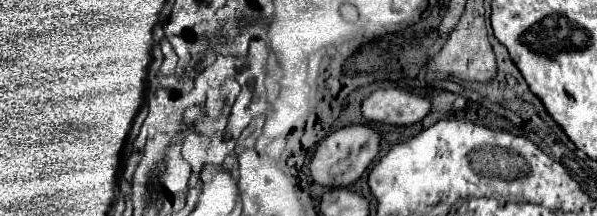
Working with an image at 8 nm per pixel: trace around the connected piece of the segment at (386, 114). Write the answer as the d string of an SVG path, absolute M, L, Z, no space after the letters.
M399 88L377 90L361 104L361 116L369 124L411 126L423 120L429 112L429 102Z

